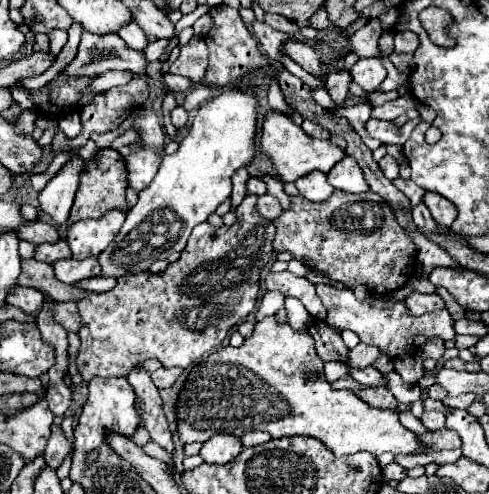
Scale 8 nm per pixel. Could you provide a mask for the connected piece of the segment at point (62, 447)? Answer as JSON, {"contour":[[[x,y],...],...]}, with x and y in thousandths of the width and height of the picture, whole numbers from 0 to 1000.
{"contour":[[[106,862],[106,879],[102,879],[94,911],[90,911],[90,923],[98,927],[98,943],[106,951],[115,951],[143,915],[147,915],[147,899],[135,891],[131,870],[123,862]]]}

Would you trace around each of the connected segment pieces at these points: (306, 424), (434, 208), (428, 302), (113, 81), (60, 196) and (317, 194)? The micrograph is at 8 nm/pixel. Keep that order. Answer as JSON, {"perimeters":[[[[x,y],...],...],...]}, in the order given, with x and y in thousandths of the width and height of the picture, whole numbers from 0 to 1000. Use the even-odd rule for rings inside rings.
{"perimeters":[[[[548,640],[540,648],[532,648],[519,664],[519,676],[511,684],[499,688],[499,696],[491,704],[474,704],[474,700],[458,700],[446,713],[429,717],[425,729],[401,737],[389,749],[389,765],[376,773],[376,789],[368,794],[368,810],[364,810],[364,874],[368,874],[368,891],[372,895],[421,895],[442,879],[474,879],[474,883],[499,883],[511,870],[540,870],[548,874],[556,887],[577,887],[577,883],[605,883],[605,879],[622,879],[622,883],[642,883],[650,891],[658,891],[687,923],[712,923],[712,919],[728,919],[728,915],[757,915],[765,923],[777,923],[785,915],[798,919],[863,919],[867,915],[867,899],[855,891],[851,874],[838,874],[834,866],[826,866],[814,850],[814,838],[802,830],[785,830],[785,826],[761,826],[753,822],[744,810],[736,810],[728,798],[703,798],[703,789],[683,789],[675,781],[675,773],[663,765],[663,737],[654,729],[654,721],[642,709],[642,684],[630,676],[630,668],[597,668],[589,652],[573,656],[564,648],[564,640]]],[[[871,389],[867,397],[867,413],[875,417],[883,441],[904,453],[904,457],[920,457],[933,445],[933,417],[924,417],[924,409],[900,401],[900,393],[883,393]]],[[[843,591],[834,603],[830,603],[830,619],[838,628],[838,636],[871,636],[871,632],[888,632],[888,628],[900,628],[908,623],[908,607],[896,599],[896,595],[859,595],[859,591]]],[[[225,142],[225,146],[213,146],[213,150],[196,154],[196,158],[188,162],[184,178],[188,178],[188,186],[209,190],[209,186],[217,186],[217,182],[221,182],[221,178],[229,178],[229,174],[258,170],[266,158],[270,158],[270,150],[266,150],[266,146],[241,146],[241,142]]],[[[147,320],[82,389],[82,425],[102,433],[119,453],[139,449],[139,433],[164,372],[164,352],[172,348],[172,324]]],[[[663,348],[626,352],[622,360],[609,360],[601,372],[613,385],[613,393],[634,409],[658,409],[658,405],[675,401],[675,393],[683,389],[683,381],[671,372]]]]}

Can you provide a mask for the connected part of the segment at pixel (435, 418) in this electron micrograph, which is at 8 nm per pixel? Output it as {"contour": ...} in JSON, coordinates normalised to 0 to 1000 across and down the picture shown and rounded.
{"contour":[[[867,834],[859,842],[859,854],[875,866],[875,870],[900,870],[904,866],[904,834]]]}

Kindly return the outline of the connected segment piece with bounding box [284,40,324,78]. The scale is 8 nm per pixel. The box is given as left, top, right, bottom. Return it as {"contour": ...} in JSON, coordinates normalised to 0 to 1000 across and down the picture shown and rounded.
{"contour":[[[593,81],[593,85],[581,89],[581,105],[585,105],[601,126],[609,126],[630,150],[650,154],[650,158],[663,158],[663,150],[658,150],[658,121],[654,121],[654,113],[642,105],[642,97],[634,97],[630,89]]]}

